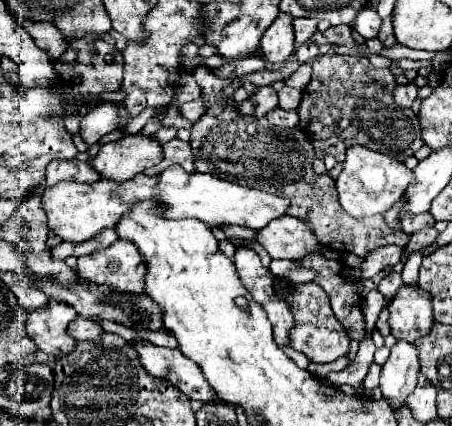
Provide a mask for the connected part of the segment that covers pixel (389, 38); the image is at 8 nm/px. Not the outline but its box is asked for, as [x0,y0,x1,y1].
[379,16,395,48]

